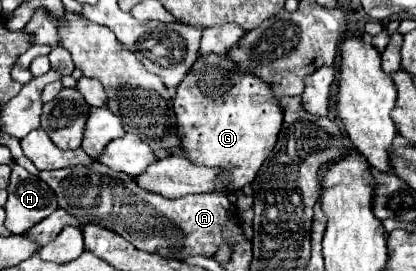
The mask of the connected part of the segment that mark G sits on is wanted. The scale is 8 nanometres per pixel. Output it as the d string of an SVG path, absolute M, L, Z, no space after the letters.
M199 56L177 86L173 108L187 158L195 164L227 168L235 190L253 182L283 124L283 110L271 86L251 72L241 72L231 56Z

